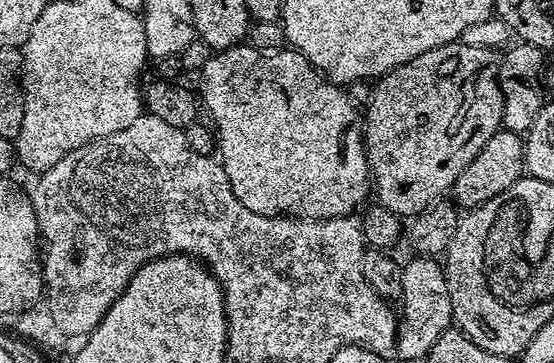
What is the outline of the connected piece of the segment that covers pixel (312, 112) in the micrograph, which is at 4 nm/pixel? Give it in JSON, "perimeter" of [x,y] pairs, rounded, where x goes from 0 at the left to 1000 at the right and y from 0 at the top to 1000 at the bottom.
{"perimeter":[[[449,118],[422,121],[417,132],[388,140],[361,201],[365,253],[361,275],[379,306],[383,350],[390,366],[390,419],[397,433],[403,468],[412,479],[412,501],[419,512],[419,534],[471,595],[522,595],[540,606],[597,606],[608,595],[632,595],[652,567],[671,529],[668,499],[668,460],[661,444],[661,391],[657,383],[657,331],[650,317],[650,298],[639,289],[623,240],[612,237],[601,220],[581,207],[572,187],[556,171],[552,154],[543,154],[536,138],[511,138],[478,154],[469,138],[451,129]]]}

